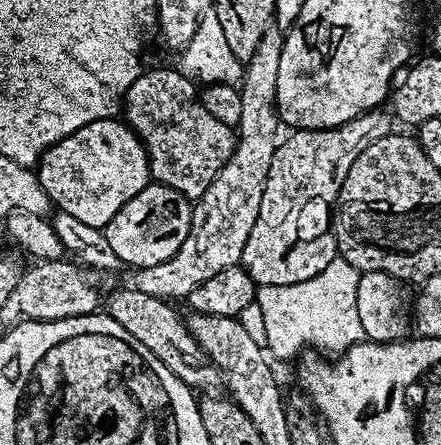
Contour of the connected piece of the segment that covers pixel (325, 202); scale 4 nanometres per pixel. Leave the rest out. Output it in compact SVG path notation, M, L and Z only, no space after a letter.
M385 108L369 109L348 123L337 125L331 129L295 129L290 138L279 144L278 150L272 155L272 167L268 167L268 179L264 183L264 195L260 199L260 215L256 215L256 223L252 223L252 231L248 234L248 246L254 249L254 257L262 261L266 253L274 257L274 265L267 269L249 270L255 286L270 284L294 284L312 279L319 275L334 257L339 256L338 240L332 232L332 214L338 203L338 193L342 189L344 179L356 163L360 151L364 147L372 147L376 139L386 137L395 132L396 121Z

